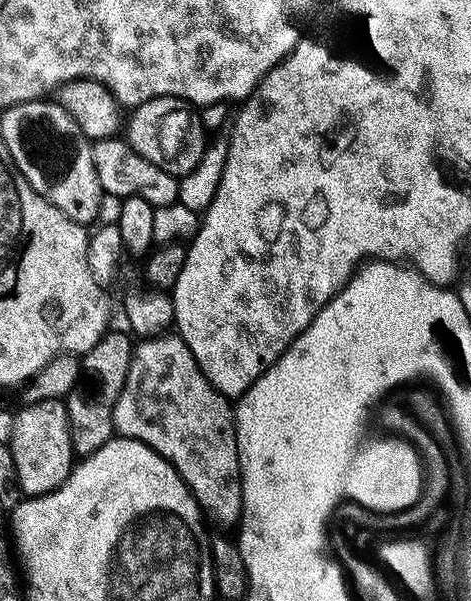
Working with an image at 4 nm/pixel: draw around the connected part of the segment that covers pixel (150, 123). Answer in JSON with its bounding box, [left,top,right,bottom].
[125,96,209,178]

